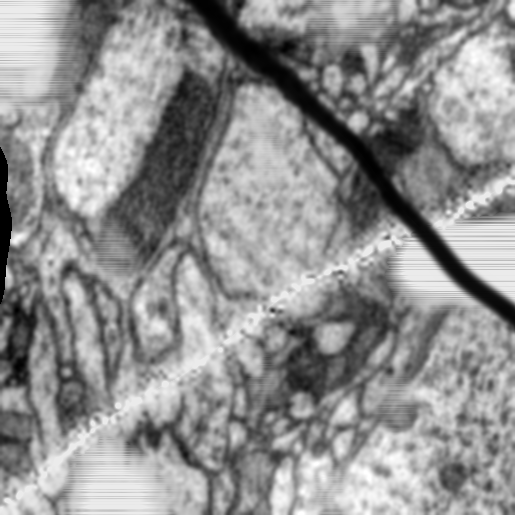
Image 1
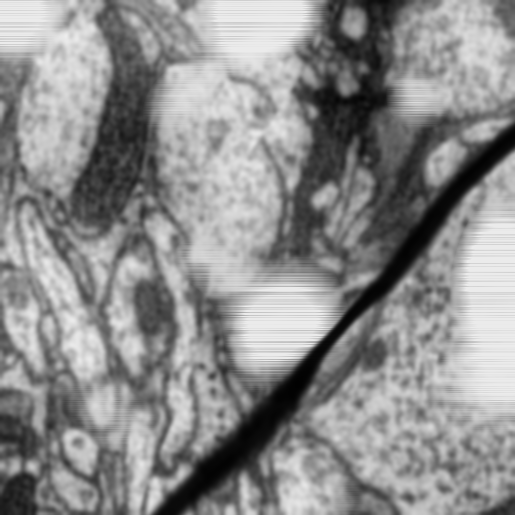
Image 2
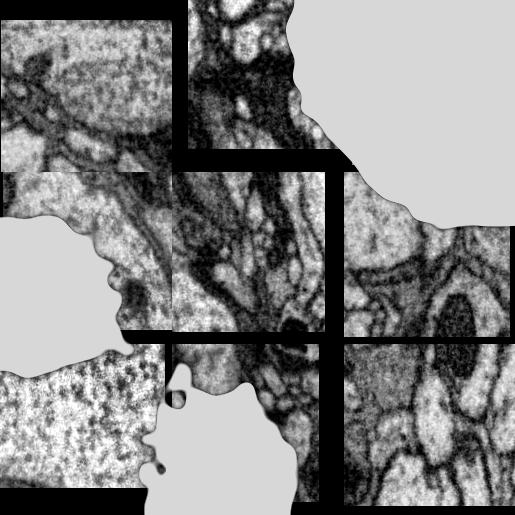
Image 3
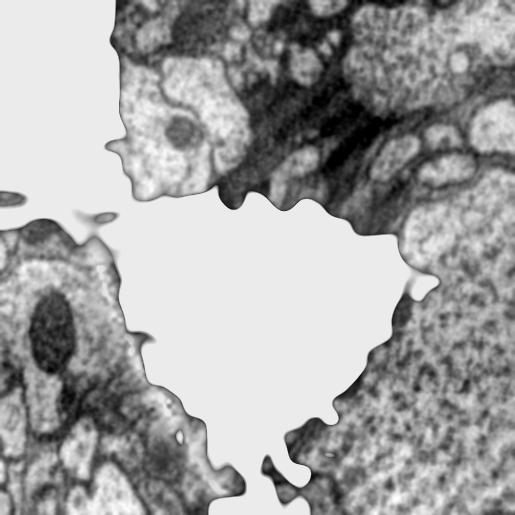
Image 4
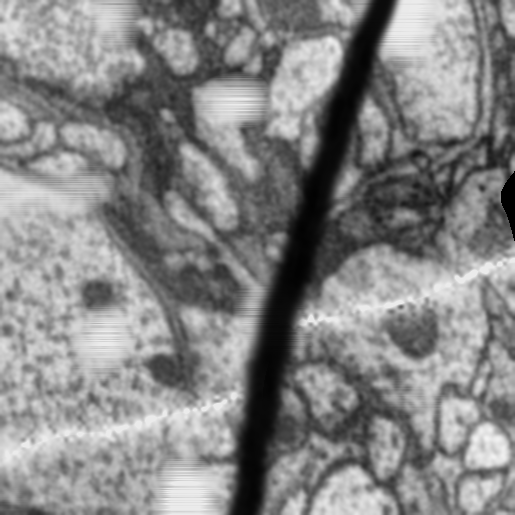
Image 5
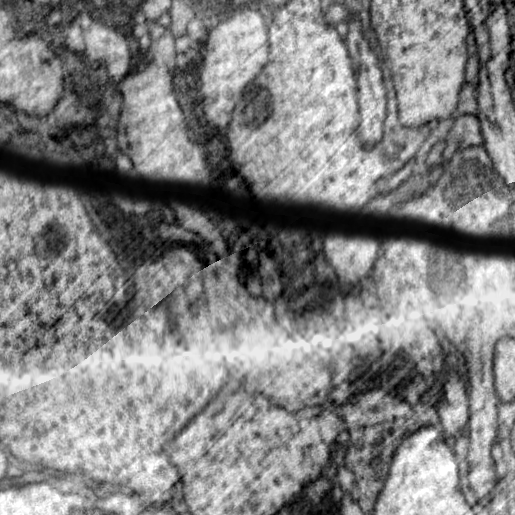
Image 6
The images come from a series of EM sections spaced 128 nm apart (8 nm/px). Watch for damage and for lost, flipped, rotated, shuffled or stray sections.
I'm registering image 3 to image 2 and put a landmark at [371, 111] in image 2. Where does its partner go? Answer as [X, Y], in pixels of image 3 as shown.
[230, 83]

